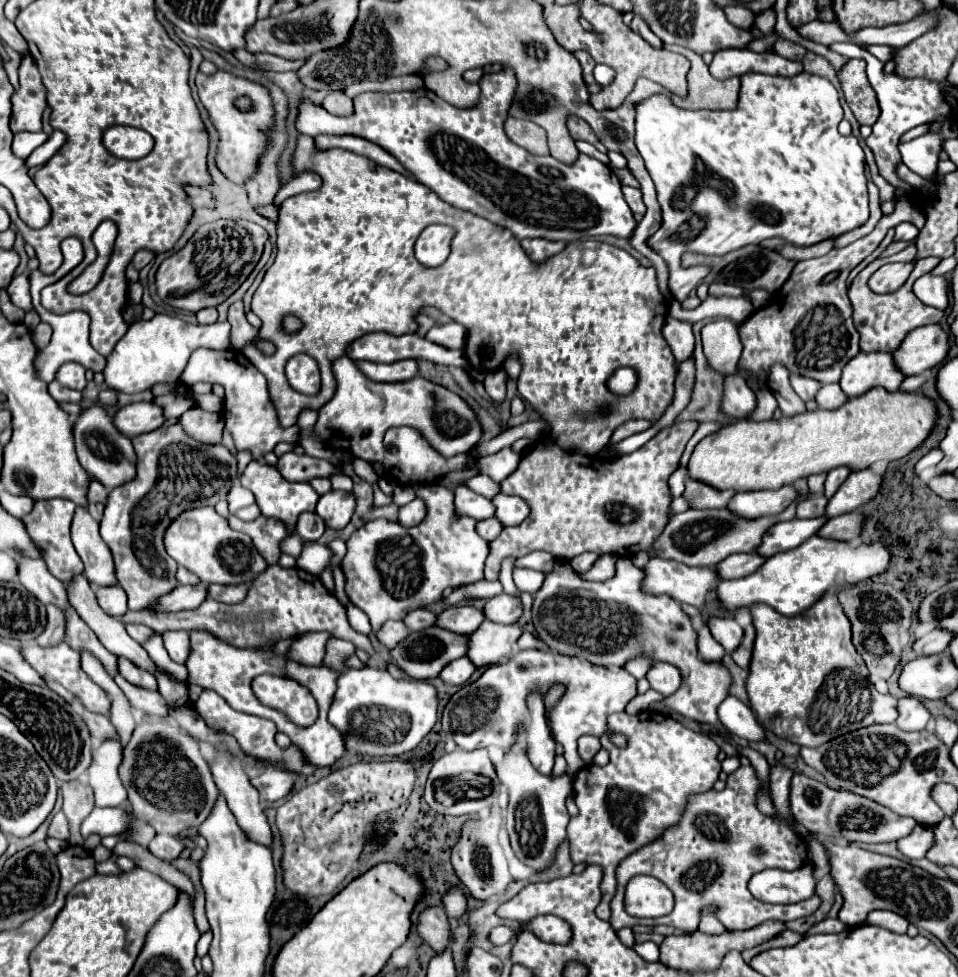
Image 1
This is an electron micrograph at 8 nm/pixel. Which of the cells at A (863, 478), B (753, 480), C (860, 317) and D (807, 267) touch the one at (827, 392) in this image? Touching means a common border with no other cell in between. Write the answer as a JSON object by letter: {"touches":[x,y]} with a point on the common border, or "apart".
{"A":"apart","B":{"touches":[834,408]},"C":"apart","D":{"touches":[830,383]}}

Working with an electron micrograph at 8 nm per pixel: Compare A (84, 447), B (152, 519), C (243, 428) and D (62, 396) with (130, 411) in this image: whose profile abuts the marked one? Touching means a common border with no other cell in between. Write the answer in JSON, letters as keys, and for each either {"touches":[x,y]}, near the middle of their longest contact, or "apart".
{"A":{"touches":[118,430]},"B":{"touches":[146,432]},"C":"apart","D":"apart"}

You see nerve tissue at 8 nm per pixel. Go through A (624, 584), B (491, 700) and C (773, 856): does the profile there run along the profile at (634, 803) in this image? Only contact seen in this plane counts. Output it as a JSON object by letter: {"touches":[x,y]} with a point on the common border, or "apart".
{"A":{"touches":[661,711]},"B":{"touches":[610,716]},"C":{"touches":[646,844]}}

